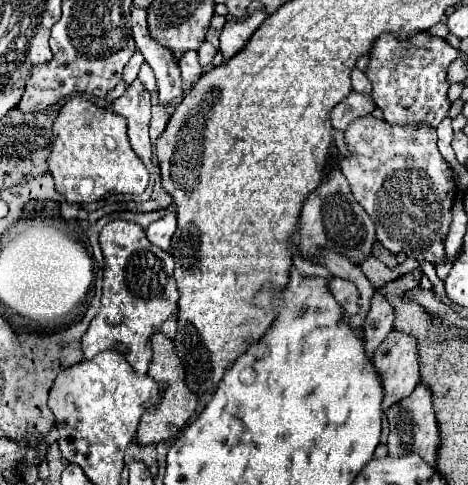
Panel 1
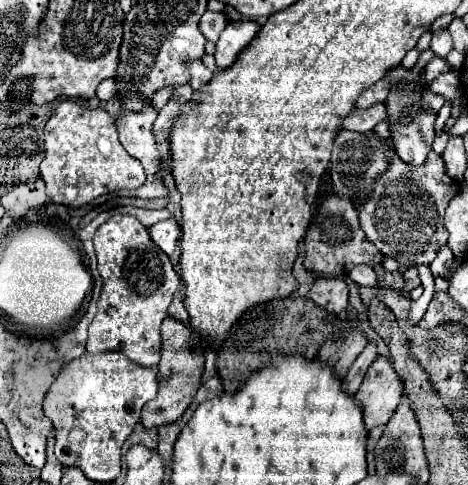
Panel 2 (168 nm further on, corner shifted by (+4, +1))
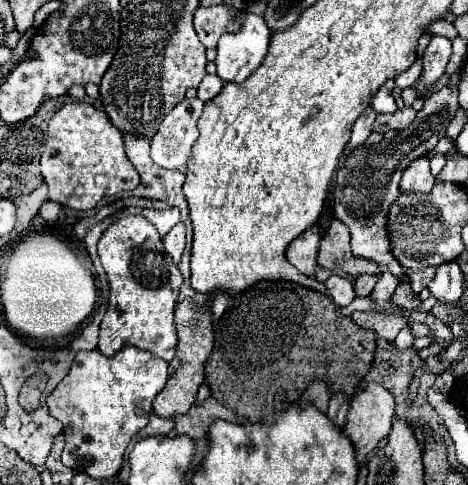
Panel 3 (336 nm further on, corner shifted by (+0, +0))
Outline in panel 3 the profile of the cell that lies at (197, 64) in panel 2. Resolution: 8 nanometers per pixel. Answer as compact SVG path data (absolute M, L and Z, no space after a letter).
M206 74L204 80L202 80L200 86L198 86L198 98L200 98L202 102L208 102L208 100L216 98L218 92L222 90L222 84L224 84L224 82L222 82L216 74Z

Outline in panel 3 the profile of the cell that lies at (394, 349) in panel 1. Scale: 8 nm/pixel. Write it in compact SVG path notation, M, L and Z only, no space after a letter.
M378 382L368 384L366 390L358 392L352 398L350 410L348 410L348 416L346 416L346 424L344 424L342 430L354 444L358 466L364 466L366 456L378 446L378 442L382 438L386 438L390 434L390 430L392 430L392 416L394 416L394 396Z

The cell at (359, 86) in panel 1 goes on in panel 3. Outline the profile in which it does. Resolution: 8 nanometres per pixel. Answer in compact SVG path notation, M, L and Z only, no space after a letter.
M366 108L364 114L362 114L362 116L356 120L356 124L352 126L352 136L350 136L350 142L348 142L346 148L344 148L344 154L356 150L358 146L362 146L362 144L366 142L366 138L372 134L374 118L376 118L374 110L372 110L372 108Z

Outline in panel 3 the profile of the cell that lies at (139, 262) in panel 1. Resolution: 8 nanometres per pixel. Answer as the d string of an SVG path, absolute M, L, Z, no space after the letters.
M144 216L116 220L100 238L98 256L110 282L110 300L100 324L98 350L106 356L114 356L124 346L136 346L170 362L178 342L174 306L178 302L182 274L164 250L154 224Z

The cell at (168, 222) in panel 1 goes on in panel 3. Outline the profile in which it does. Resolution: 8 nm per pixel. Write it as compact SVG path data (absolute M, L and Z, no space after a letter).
M180 222L176 224L166 236L164 236L164 248L166 252L172 256L174 264L180 262L180 256L184 252L184 246L186 246L186 226Z

